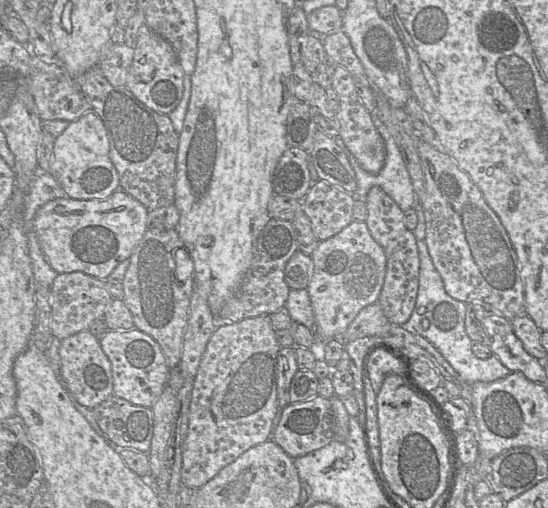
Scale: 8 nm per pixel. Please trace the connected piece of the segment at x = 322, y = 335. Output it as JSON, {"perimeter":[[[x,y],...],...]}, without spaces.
{"perimeter":[[[353,220],[335,236],[320,241],[310,256],[312,258],[312,272],[307,291],[315,315],[316,340],[325,343],[334,338],[342,339],[348,326],[361,309],[377,303],[386,275],[385,253],[371,236],[365,221]]]}

